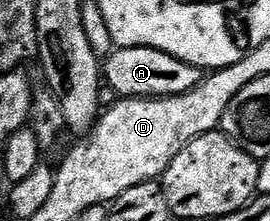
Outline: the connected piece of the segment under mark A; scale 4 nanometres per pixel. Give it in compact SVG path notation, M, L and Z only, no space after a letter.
M120 46L106 55L101 66L101 74L116 90L116 95L124 98L166 98L173 94L185 94L194 90L201 81L201 70L182 62L180 58L169 56L157 48L148 46Z

